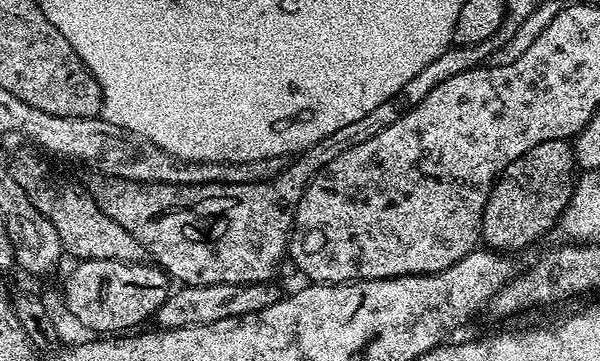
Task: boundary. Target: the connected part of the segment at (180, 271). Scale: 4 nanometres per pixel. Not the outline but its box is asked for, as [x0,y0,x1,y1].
[84,165,314,287]

